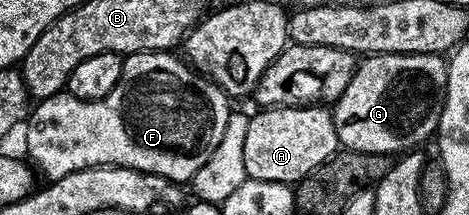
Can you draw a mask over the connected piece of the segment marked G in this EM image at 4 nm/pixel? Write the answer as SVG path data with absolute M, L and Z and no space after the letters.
M376 53L366 55L357 62L354 74L352 75L352 83L348 83L348 87L344 91L344 95L340 95L337 101L333 102L332 112L334 115L334 126L336 127L336 135L338 136L339 146L343 150L351 153L389 153L391 155L402 155L407 151L414 151L419 148L421 141L426 141L435 136L438 131L438 120L442 114L442 102L446 100L446 84L448 83L448 61L445 56L437 53Z

